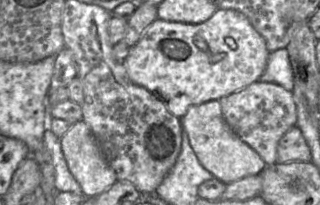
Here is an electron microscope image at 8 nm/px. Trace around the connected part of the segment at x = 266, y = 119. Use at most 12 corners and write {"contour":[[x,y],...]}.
{"contour":[[256,81],[220,100],[231,129],[277,163],[292,91]]}

